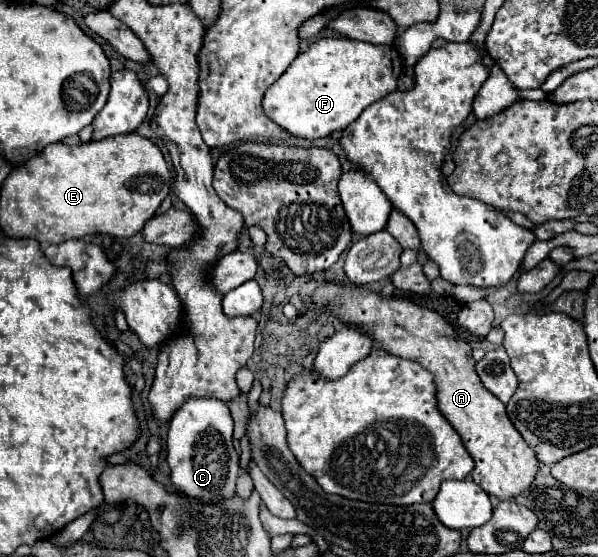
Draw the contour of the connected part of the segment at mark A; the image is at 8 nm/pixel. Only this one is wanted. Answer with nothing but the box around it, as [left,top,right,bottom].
[312,282,538,500]

